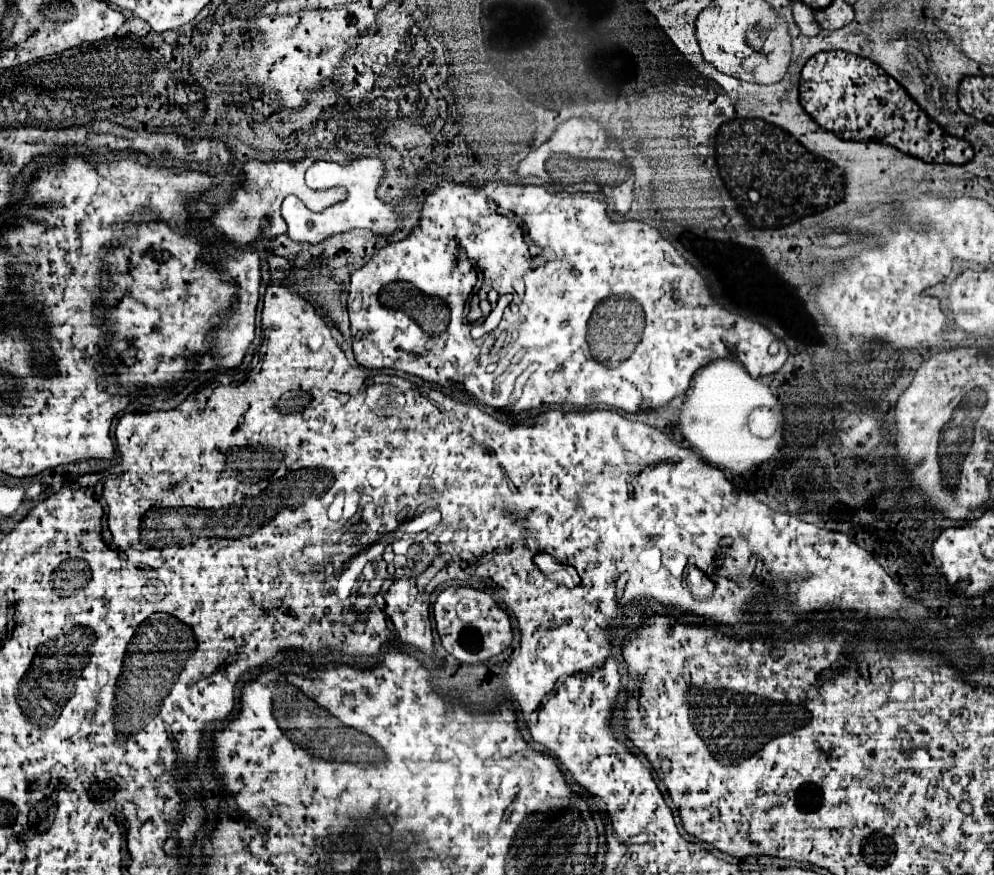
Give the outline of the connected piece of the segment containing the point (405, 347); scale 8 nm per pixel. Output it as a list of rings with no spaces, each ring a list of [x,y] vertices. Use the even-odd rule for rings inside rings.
[[[448,179],[438,181],[436,189],[430,195],[426,195],[426,201],[420,211],[420,221],[414,227],[414,231],[406,239],[390,243],[384,249],[380,249],[378,253],[374,253],[372,259],[364,267],[354,271],[350,282],[348,313],[350,313],[350,327],[352,327],[354,357],[356,357],[358,365],[362,365],[366,369],[390,367],[390,369],[398,369],[398,371],[406,371],[410,375],[422,377],[426,381],[440,383],[440,385],[444,385],[448,381],[458,381],[480,403],[490,405],[494,409],[510,409],[514,413],[520,413],[526,409],[536,409],[544,403],[554,403],[554,405],[570,403],[574,407],[606,403],[610,407],[624,409],[626,413],[636,413],[642,409],[662,407],[676,395],[684,395],[690,385],[692,375],[700,367],[708,365],[710,361],[716,361],[722,357],[732,359],[736,355],[736,361],[740,361],[752,377],[764,377],[764,375],[776,373],[788,359],[788,347],[784,343],[780,345],[778,355],[768,353],[768,347],[776,337],[760,321],[736,315],[736,313],[724,309],[722,305],[718,305],[718,301],[710,293],[708,281],[676,251],[676,247],[672,243],[668,243],[660,235],[658,229],[654,229],[652,225],[648,225],[644,221],[618,221],[616,223],[608,217],[606,201],[588,199],[588,197],[558,197],[538,185],[514,185],[514,183],[504,185],[504,181],[500,181],[500,179],[492,179],[482,185],[474,185],[472,181],[464,181],[464,183],[456,183],[456,181],[448,181]],[[478,273],[484,273],[484,277],[490,281],[498,281],[498,279],[506,281],[506,293],[514,295],[510,311],[506,311],[506,315],[502,317],[502,323],[496,327],[496,337],[498,337],[496,347],[492,347],[488,357],[482,357],[480,341],[470,337],[472,323],[464,315],[464,307],[466,307],[466,301],[468,301],[476,281],[478,281]],[[516,279],[522,283],[522,287],[520,285],[516,287],[516,283],[514,283]],[[590,351],[614,351],[614,363],[600,363],[600,359],[594,359],[590,355]],[[524,373],[528,373],[526,381],[522,385],[518,385],[518,379]],[[516,387],[520,387],[520,395],[516,399],[512,399],[512,393]]]

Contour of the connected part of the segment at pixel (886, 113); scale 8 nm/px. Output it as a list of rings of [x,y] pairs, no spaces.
[[[846,51],[816,53],[804,65],[800,101],[806,113],[820,127],[842,139],[886,143],[926,163],[966,165],[974,157],[968,141],[948,135],[924,113],[924,109],[906,93],[906,89],[896,83],[896,79],[884,73],[884,69],[870,59]]]

